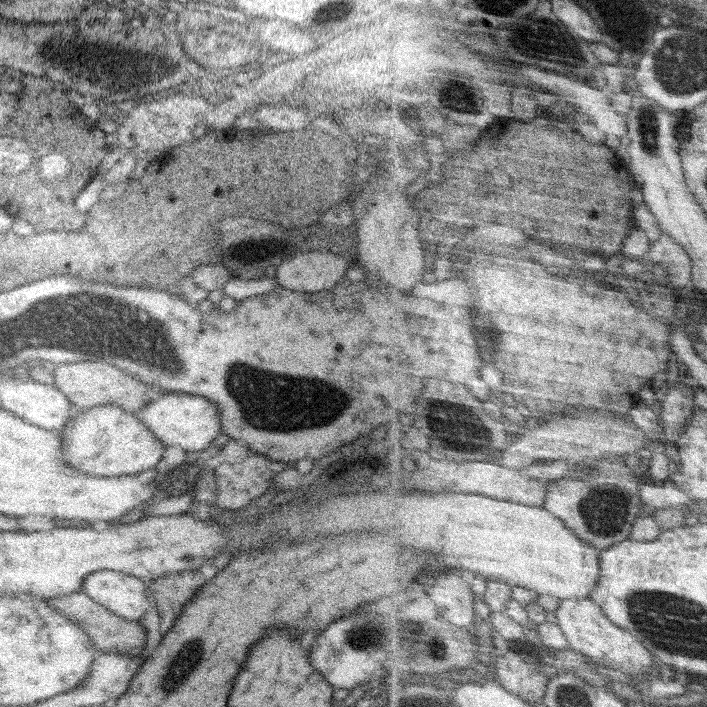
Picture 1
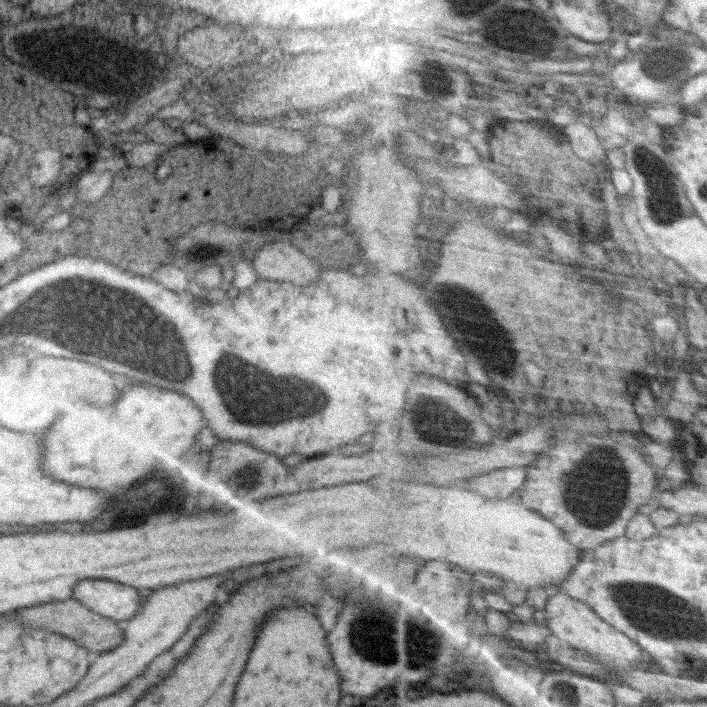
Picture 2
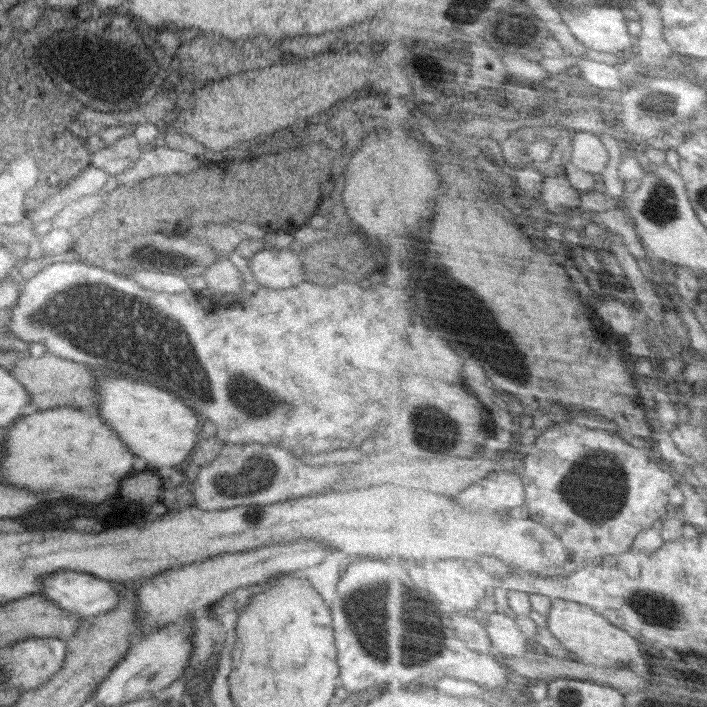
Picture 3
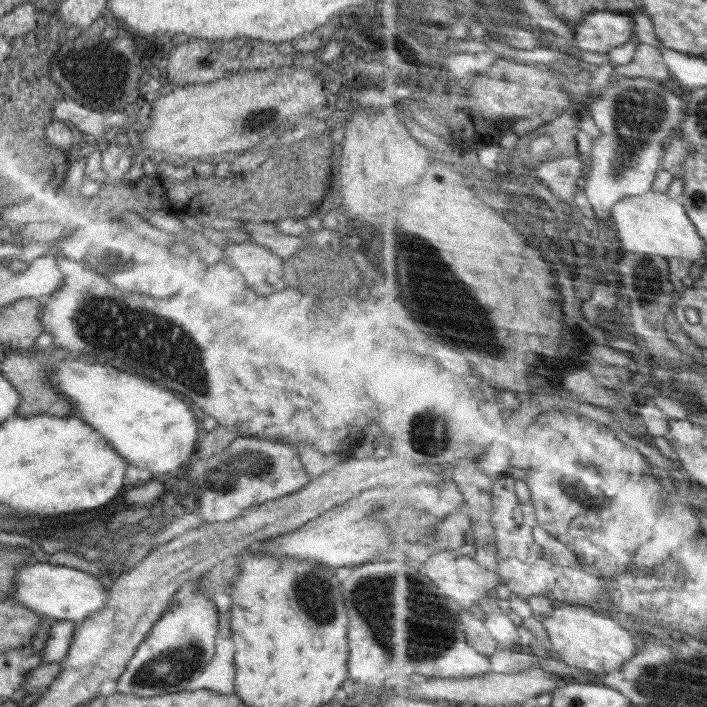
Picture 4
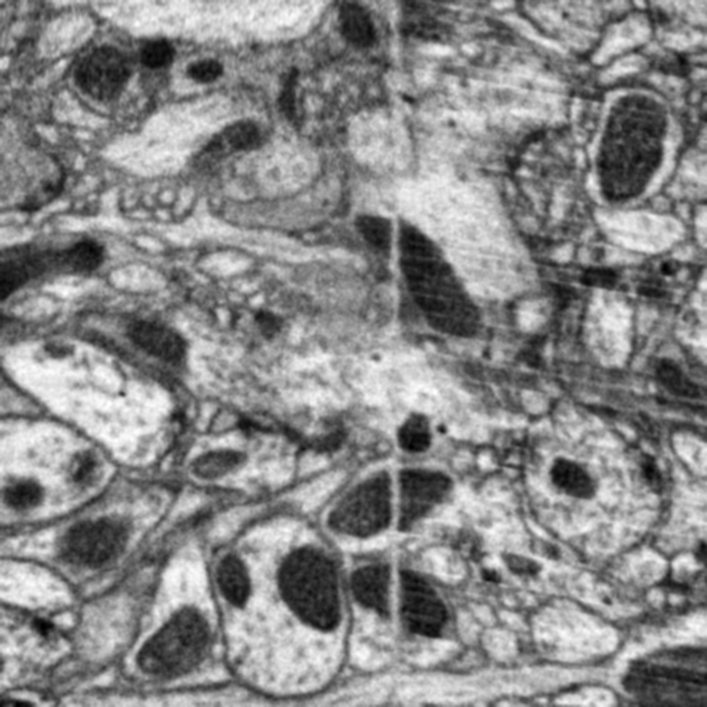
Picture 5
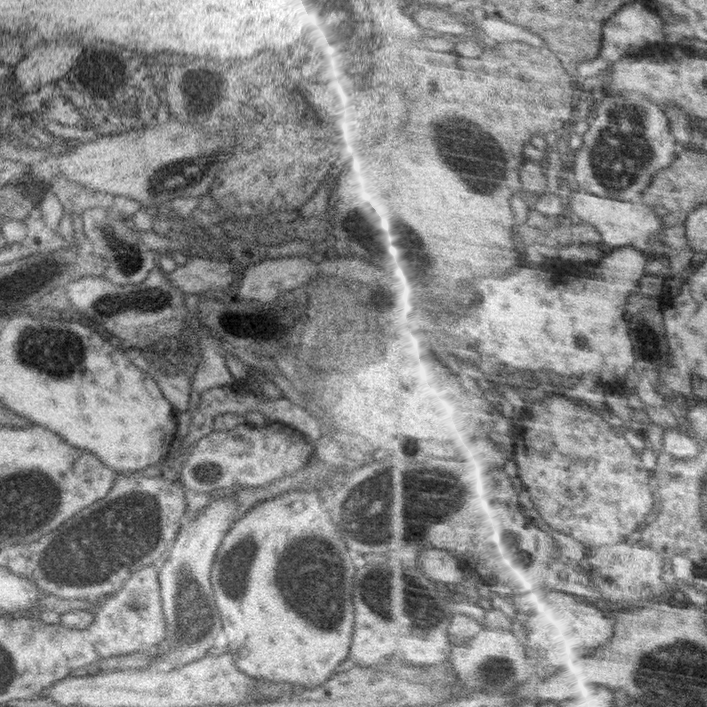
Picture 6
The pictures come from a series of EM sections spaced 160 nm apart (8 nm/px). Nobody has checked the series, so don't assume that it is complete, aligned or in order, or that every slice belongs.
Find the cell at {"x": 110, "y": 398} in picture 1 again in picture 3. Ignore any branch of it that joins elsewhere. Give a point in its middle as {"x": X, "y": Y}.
{"x": 51, "y": 382}

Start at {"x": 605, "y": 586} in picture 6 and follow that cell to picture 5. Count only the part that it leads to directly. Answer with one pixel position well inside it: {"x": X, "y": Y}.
{"x": 646, "y": 565}

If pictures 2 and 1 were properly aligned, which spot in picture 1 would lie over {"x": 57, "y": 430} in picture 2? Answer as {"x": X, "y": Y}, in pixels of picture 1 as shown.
{"x": 50, "y": 426}

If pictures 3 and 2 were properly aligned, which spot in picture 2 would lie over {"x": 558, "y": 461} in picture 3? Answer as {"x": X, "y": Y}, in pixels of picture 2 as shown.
{"x": 551, "y": 457}

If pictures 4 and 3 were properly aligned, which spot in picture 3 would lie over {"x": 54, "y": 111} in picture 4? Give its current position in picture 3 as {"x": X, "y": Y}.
{"x": 60, "y": 114}

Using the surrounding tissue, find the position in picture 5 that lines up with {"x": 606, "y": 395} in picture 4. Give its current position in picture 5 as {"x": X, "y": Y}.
{"x": 612, "y": 398}

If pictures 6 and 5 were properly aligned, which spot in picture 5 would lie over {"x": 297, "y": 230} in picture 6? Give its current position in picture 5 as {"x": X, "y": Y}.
{"x": 294, "y": 224}

